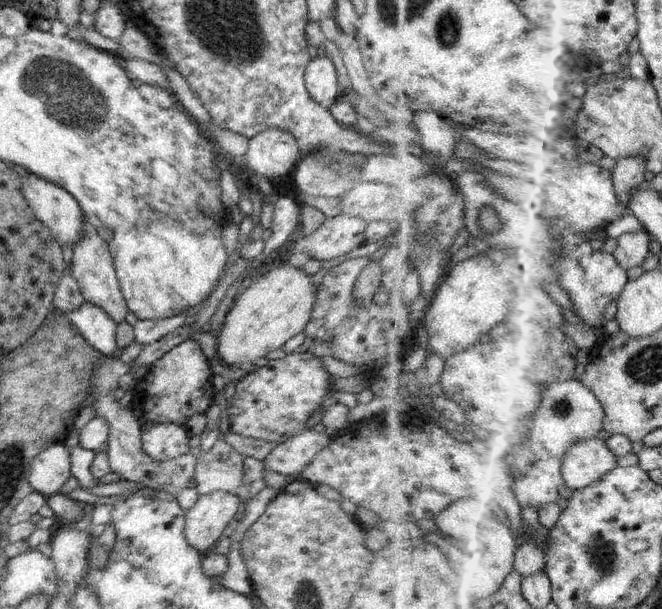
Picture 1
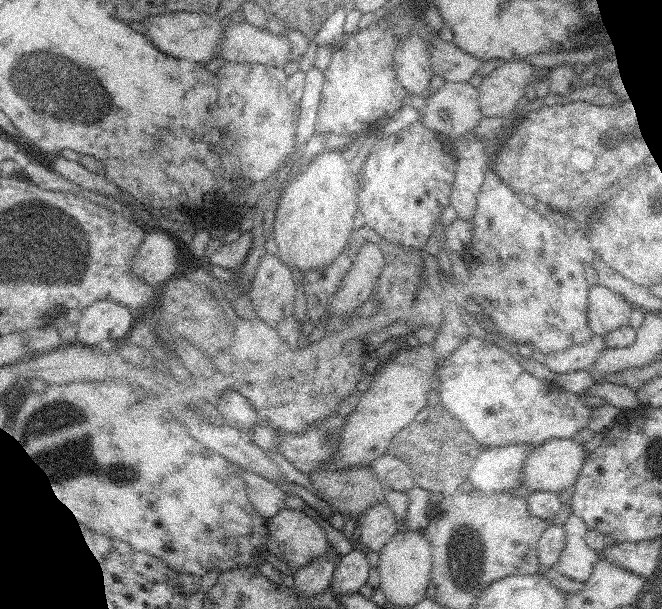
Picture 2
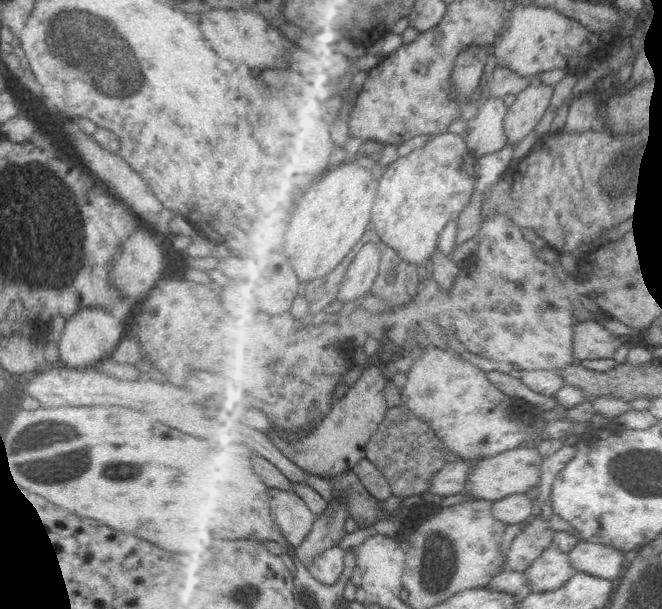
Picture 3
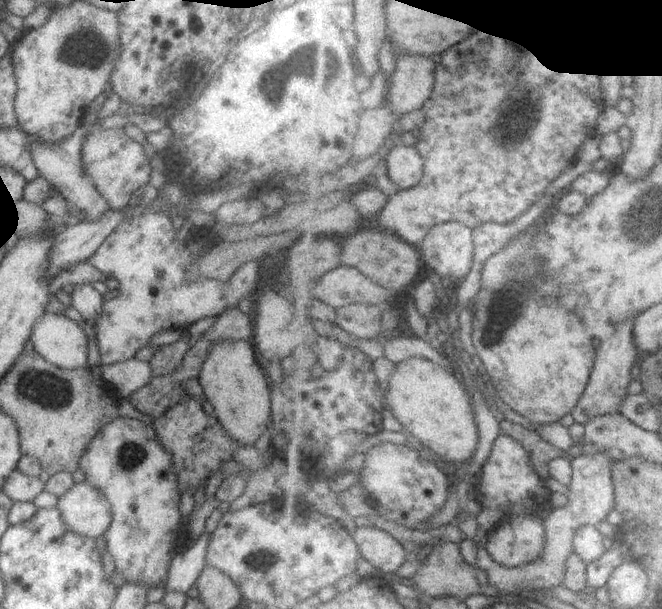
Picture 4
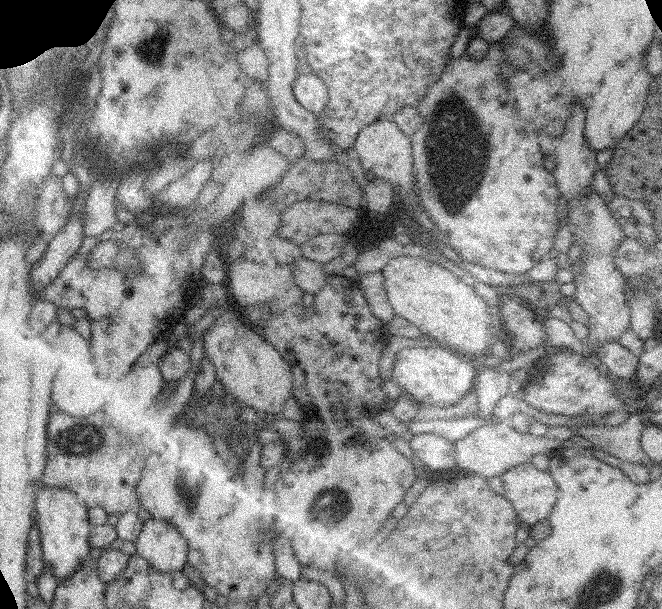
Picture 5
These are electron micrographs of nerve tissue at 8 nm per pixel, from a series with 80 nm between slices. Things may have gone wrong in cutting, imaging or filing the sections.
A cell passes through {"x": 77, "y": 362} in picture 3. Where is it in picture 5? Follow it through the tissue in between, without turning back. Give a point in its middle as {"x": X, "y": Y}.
{"x": 312, "y": 90}

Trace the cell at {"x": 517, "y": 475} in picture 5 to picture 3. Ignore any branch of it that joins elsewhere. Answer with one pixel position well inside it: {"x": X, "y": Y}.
{"x": 522, "y": 116}

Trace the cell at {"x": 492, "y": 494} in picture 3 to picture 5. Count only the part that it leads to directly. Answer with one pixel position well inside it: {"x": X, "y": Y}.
{"x": 161, "y": 546}

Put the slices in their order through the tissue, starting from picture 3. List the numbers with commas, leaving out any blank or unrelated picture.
3, 2, 1, 4, 5

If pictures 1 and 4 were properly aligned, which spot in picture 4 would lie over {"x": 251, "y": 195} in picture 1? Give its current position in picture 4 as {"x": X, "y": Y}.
{"x": 461, "y": 280}

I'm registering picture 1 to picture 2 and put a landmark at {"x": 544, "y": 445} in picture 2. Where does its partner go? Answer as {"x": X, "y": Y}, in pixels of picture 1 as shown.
{"x": 555, "y": 452}

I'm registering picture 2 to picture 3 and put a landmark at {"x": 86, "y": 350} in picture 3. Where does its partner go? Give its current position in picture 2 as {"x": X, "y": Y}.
{"x": 97, "y": 328}

